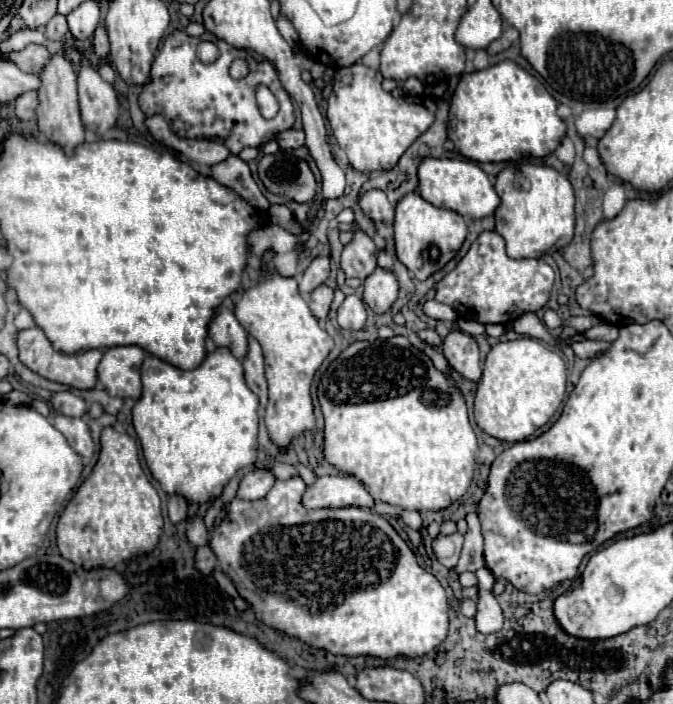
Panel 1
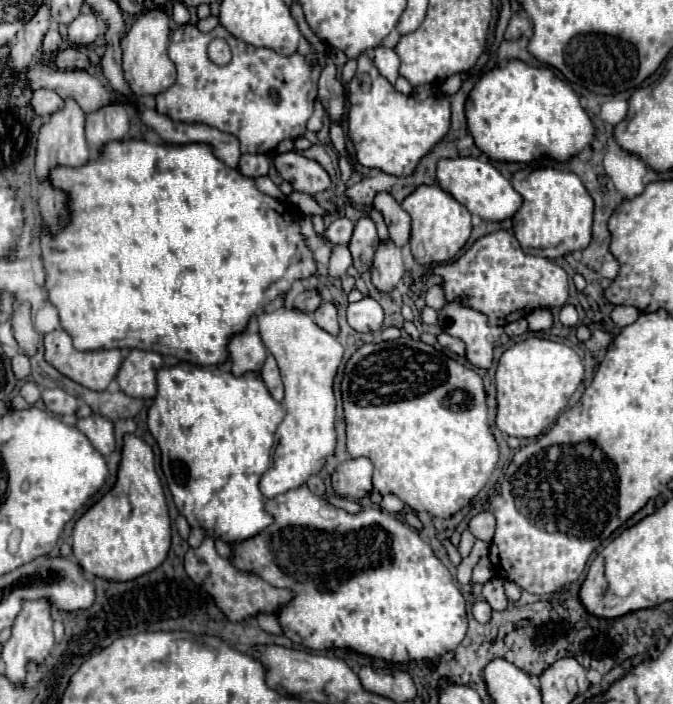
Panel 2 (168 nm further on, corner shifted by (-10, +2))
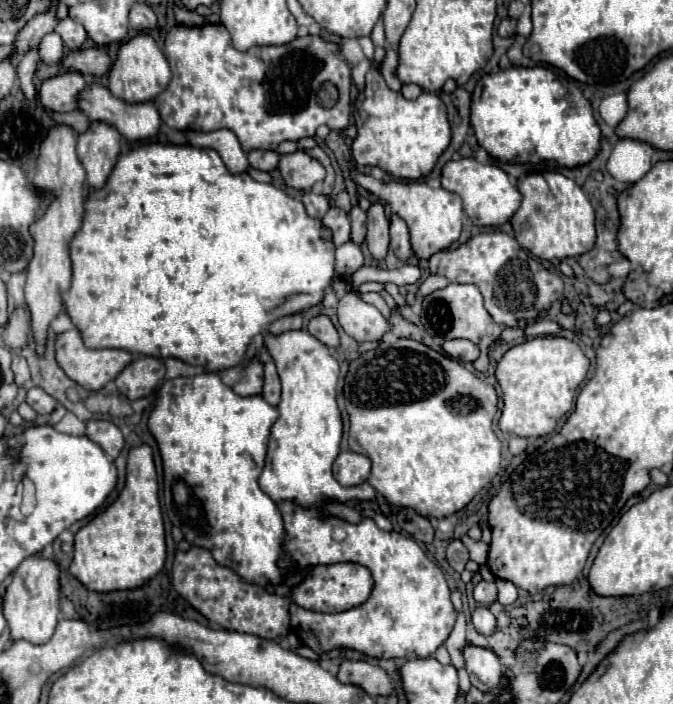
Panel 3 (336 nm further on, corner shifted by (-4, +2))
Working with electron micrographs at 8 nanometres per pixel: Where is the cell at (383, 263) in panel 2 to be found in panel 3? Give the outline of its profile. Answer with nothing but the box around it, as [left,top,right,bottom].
[366,202,390,260]

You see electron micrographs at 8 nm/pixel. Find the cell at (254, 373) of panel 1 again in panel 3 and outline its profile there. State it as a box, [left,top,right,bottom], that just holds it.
[262,358,280,406]

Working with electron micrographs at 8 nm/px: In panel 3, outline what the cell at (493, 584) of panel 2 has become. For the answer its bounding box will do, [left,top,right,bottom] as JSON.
[474,582,496,606]

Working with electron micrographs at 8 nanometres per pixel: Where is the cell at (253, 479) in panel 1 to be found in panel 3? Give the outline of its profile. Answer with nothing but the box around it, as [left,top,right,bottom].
[258,330,374,512]

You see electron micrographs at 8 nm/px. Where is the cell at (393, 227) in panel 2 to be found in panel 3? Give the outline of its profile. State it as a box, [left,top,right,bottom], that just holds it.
[390,216,412,262]

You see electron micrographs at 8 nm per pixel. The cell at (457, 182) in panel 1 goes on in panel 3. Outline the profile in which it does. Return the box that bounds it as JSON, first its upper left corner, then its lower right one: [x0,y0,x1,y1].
[442,158,522,226]

